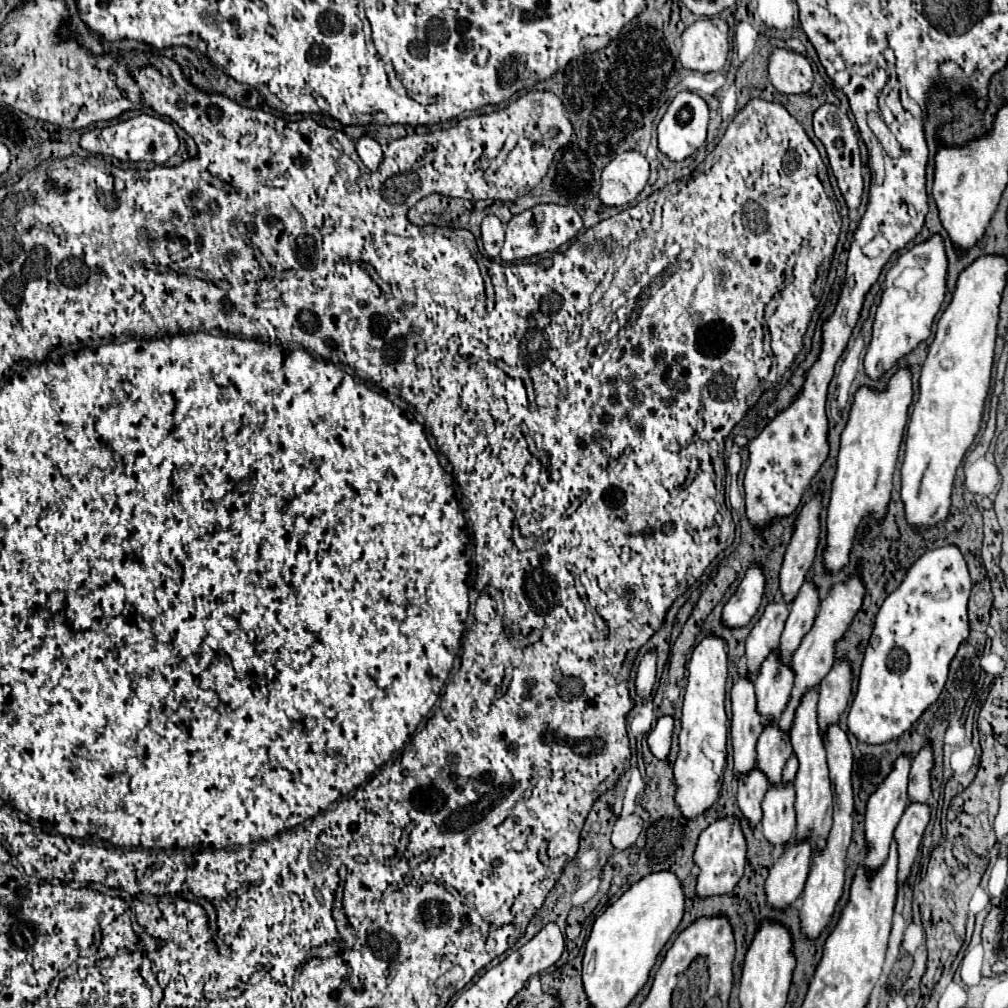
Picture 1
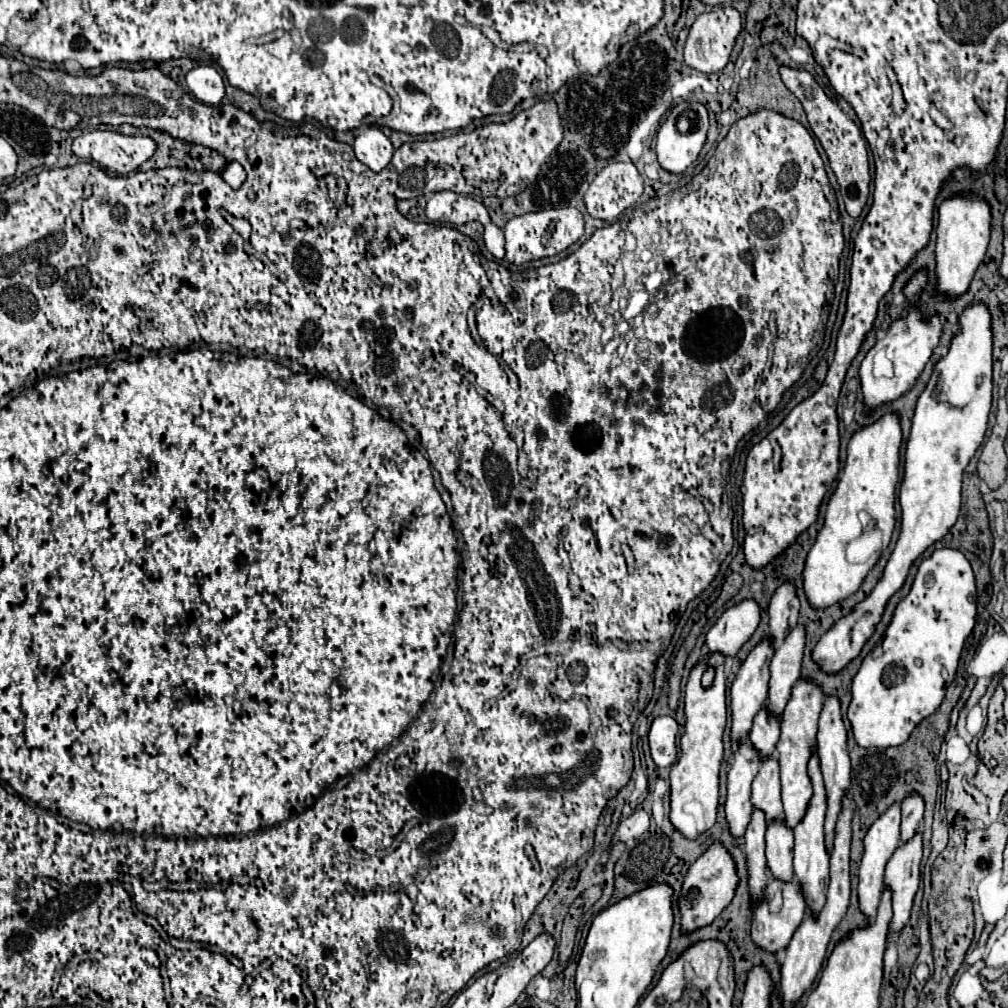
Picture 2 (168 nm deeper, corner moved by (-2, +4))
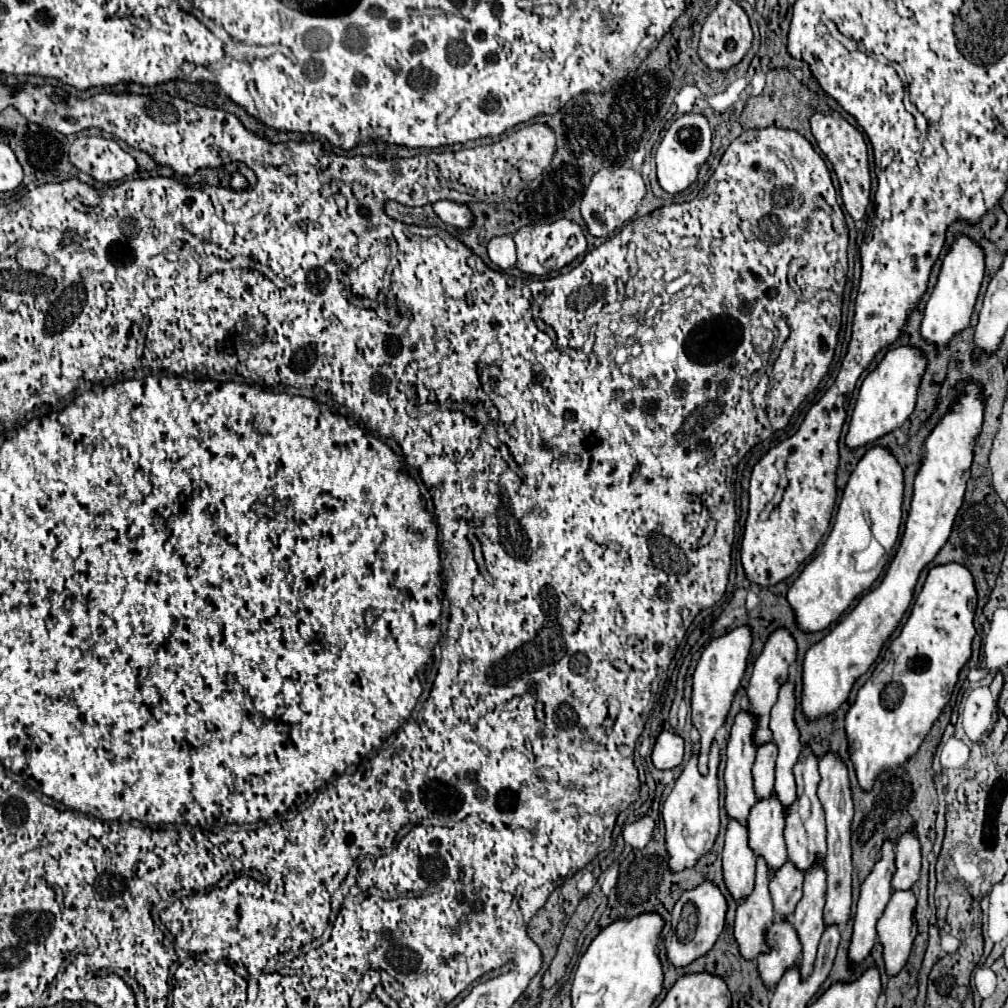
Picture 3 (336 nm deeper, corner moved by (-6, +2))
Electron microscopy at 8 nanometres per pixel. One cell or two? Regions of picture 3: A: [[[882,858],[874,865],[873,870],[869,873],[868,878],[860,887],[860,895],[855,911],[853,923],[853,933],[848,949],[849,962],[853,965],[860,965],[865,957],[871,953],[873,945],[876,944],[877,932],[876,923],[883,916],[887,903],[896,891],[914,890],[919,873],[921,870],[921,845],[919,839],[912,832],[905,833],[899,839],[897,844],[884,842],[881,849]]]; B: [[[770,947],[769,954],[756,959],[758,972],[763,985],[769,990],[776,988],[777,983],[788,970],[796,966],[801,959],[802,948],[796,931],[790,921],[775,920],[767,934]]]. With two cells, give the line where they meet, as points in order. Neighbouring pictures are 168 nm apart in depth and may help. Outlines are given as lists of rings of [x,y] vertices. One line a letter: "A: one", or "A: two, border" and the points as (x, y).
A: two, border (896, 844), (893, 856), (893, 871), (889, 878), (889, 889), (892, 892)
B: one

